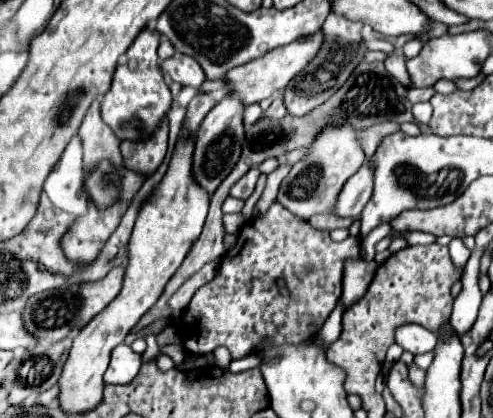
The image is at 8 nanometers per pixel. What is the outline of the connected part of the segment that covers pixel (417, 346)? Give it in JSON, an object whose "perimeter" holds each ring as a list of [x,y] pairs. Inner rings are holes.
{"perimeter":[[[412,323],[396,329],[396,343],[412,355],[420,355],[432,351],[432,347],[436,345],[436,333]]]}

